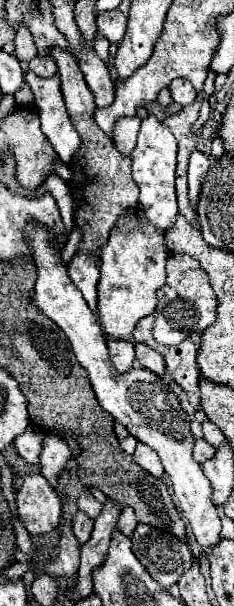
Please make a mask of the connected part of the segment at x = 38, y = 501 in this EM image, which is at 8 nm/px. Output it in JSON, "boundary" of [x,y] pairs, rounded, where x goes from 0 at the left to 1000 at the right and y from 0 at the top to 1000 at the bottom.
{"boundary":[[[115,782],[73,812],[81,858],[124,881],[192,881],[244,871],[261,832],[235,809],[175,782]]]}

